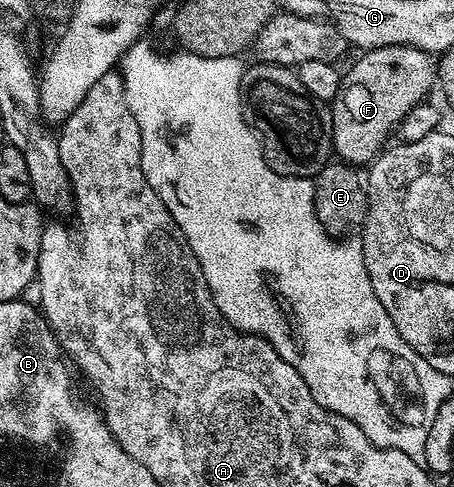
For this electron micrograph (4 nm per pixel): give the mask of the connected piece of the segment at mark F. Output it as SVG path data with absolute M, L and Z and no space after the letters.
M393 45L368 49L350 70L345 70L342 79L342 90L335 95L332 108L332 149L338 153L345 164L353 167L366 167L382 152L384 146L391 140L397 130L399 121L405 119L418 105L427 100L430 88L436 85L436 61L431 54L407 45Z

